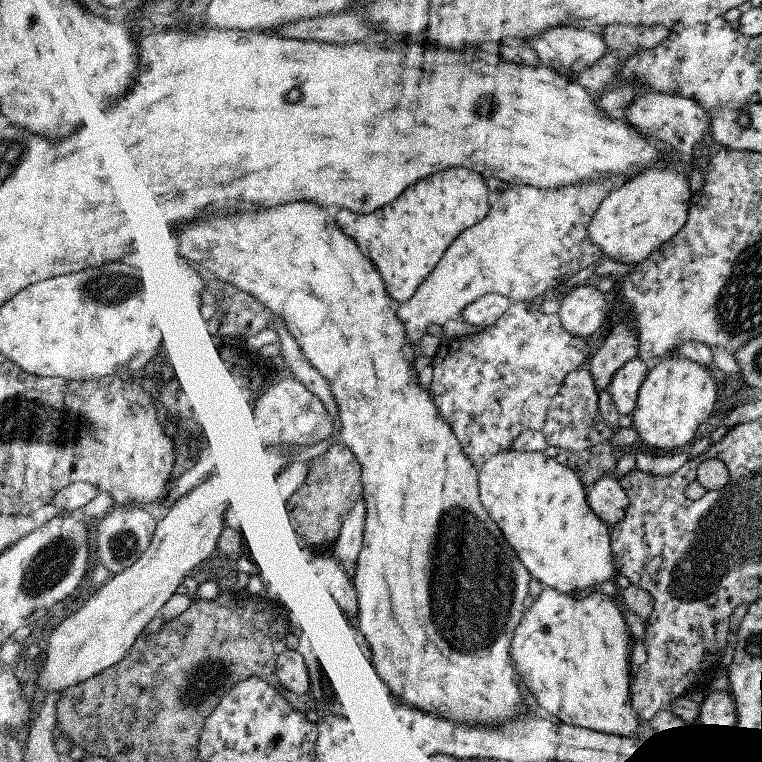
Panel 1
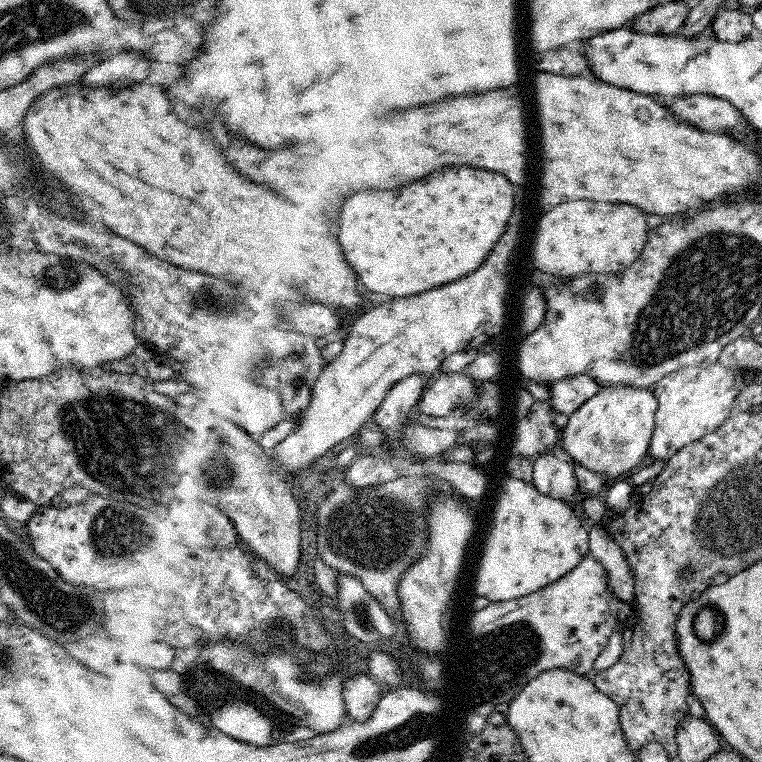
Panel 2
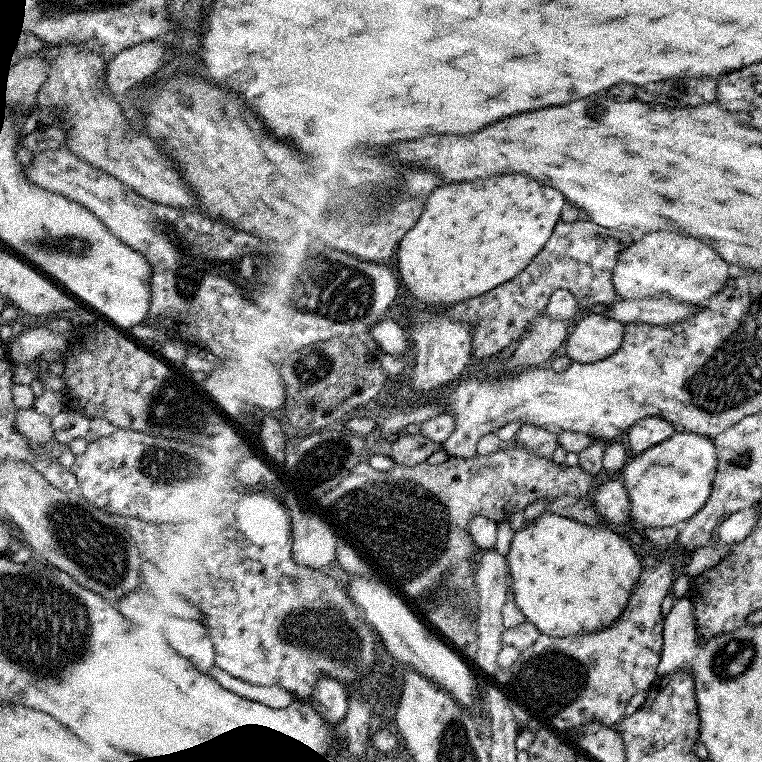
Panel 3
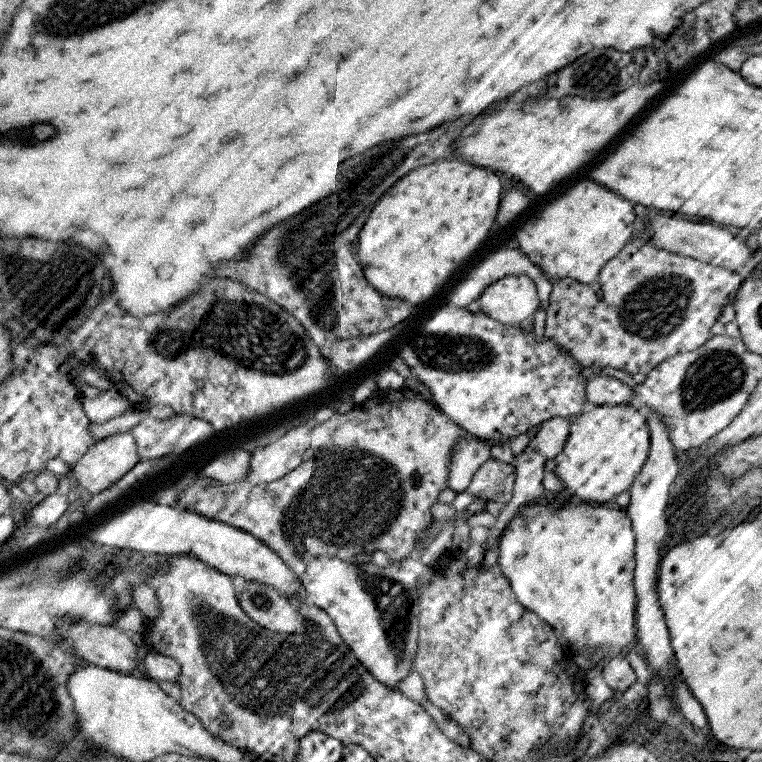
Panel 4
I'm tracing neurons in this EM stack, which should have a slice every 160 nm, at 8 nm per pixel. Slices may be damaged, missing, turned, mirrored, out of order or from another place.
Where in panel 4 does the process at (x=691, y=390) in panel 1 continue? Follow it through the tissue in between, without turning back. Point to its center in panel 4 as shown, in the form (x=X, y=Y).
(x=609, y=444)

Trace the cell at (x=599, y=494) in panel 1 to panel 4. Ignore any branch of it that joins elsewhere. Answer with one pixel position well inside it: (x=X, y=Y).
(x=551, y=441)

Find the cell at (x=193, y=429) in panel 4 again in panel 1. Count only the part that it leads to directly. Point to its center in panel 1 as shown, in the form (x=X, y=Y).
(x=288, y=413)

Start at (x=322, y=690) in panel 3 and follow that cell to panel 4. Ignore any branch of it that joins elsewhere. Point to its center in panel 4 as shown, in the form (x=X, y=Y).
(x=318, y=752)

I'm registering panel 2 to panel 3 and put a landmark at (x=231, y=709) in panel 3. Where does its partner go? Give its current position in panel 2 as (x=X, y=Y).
(x=241, y=748)

